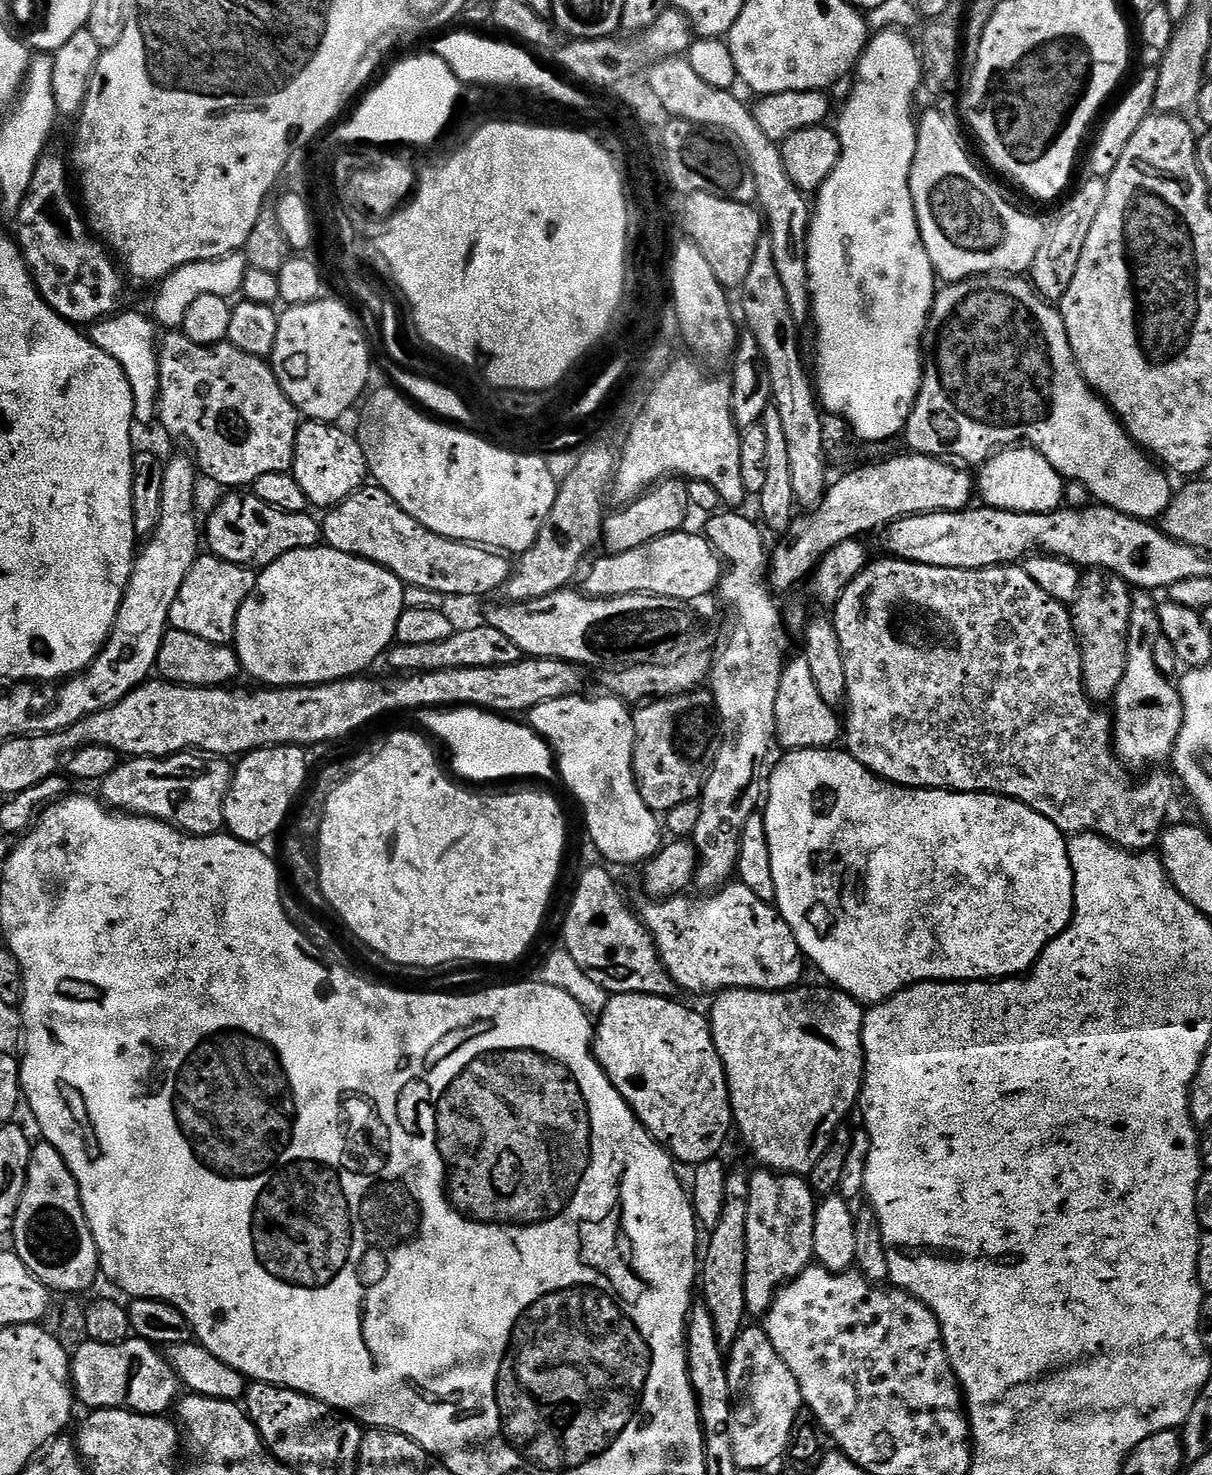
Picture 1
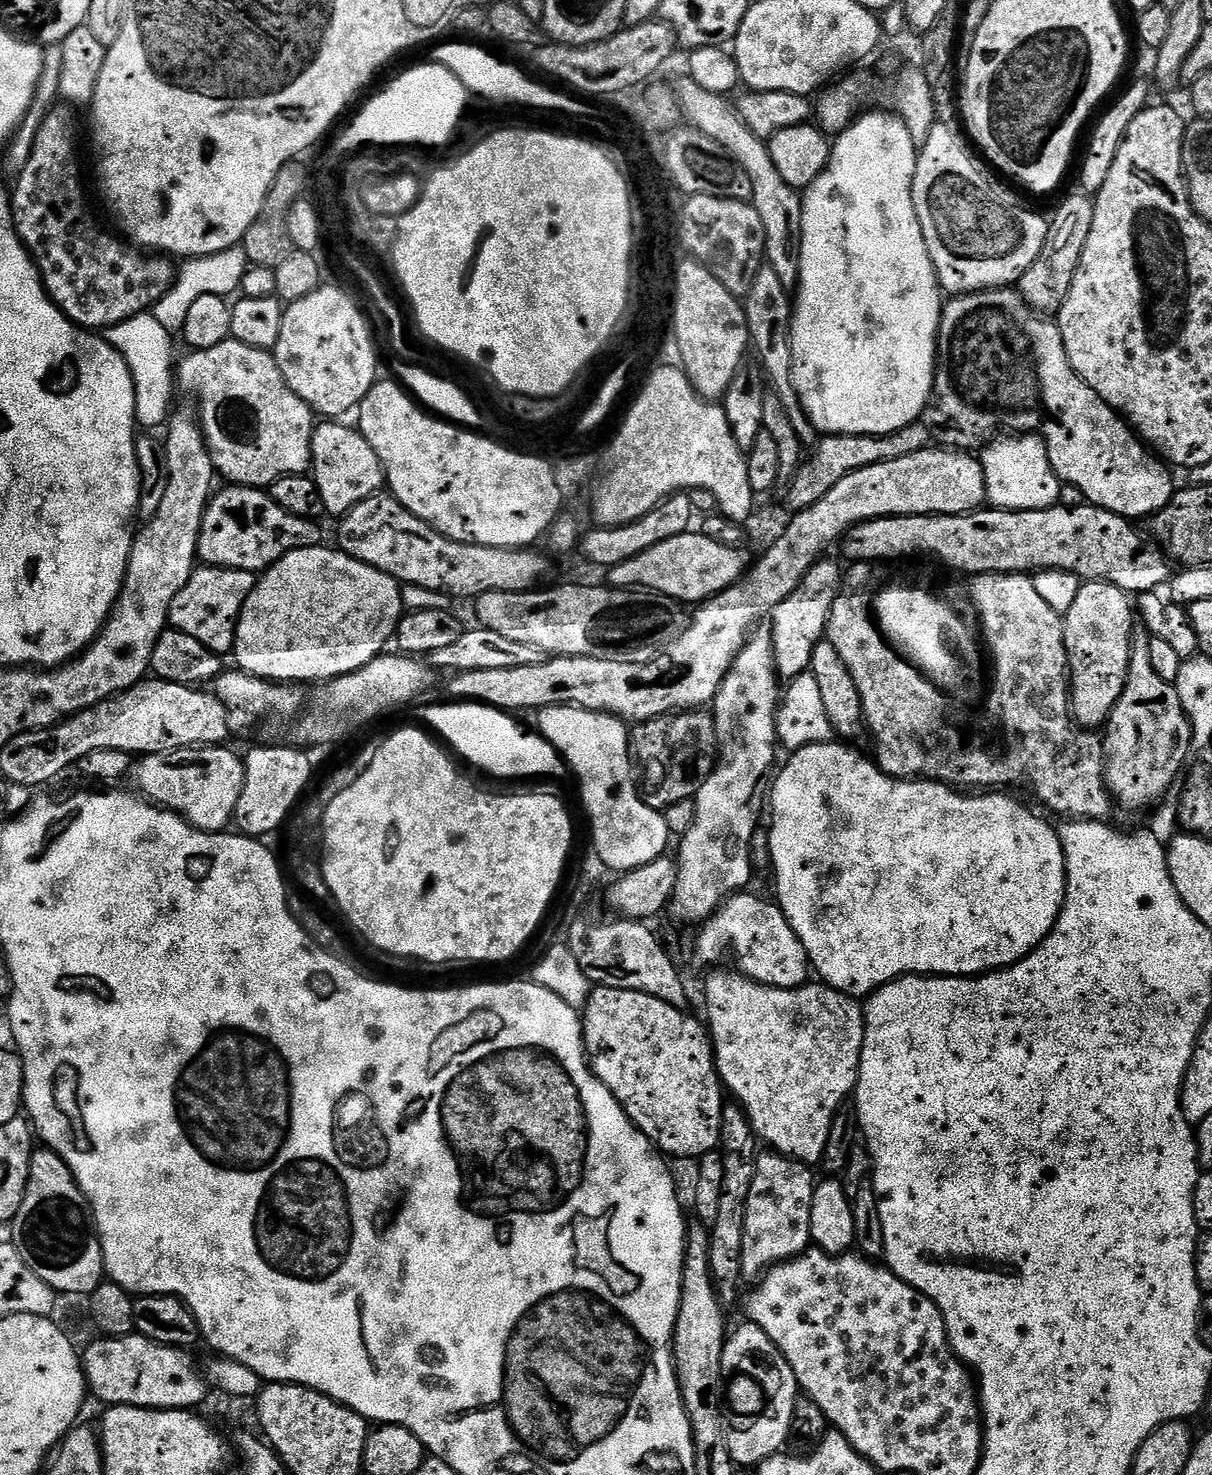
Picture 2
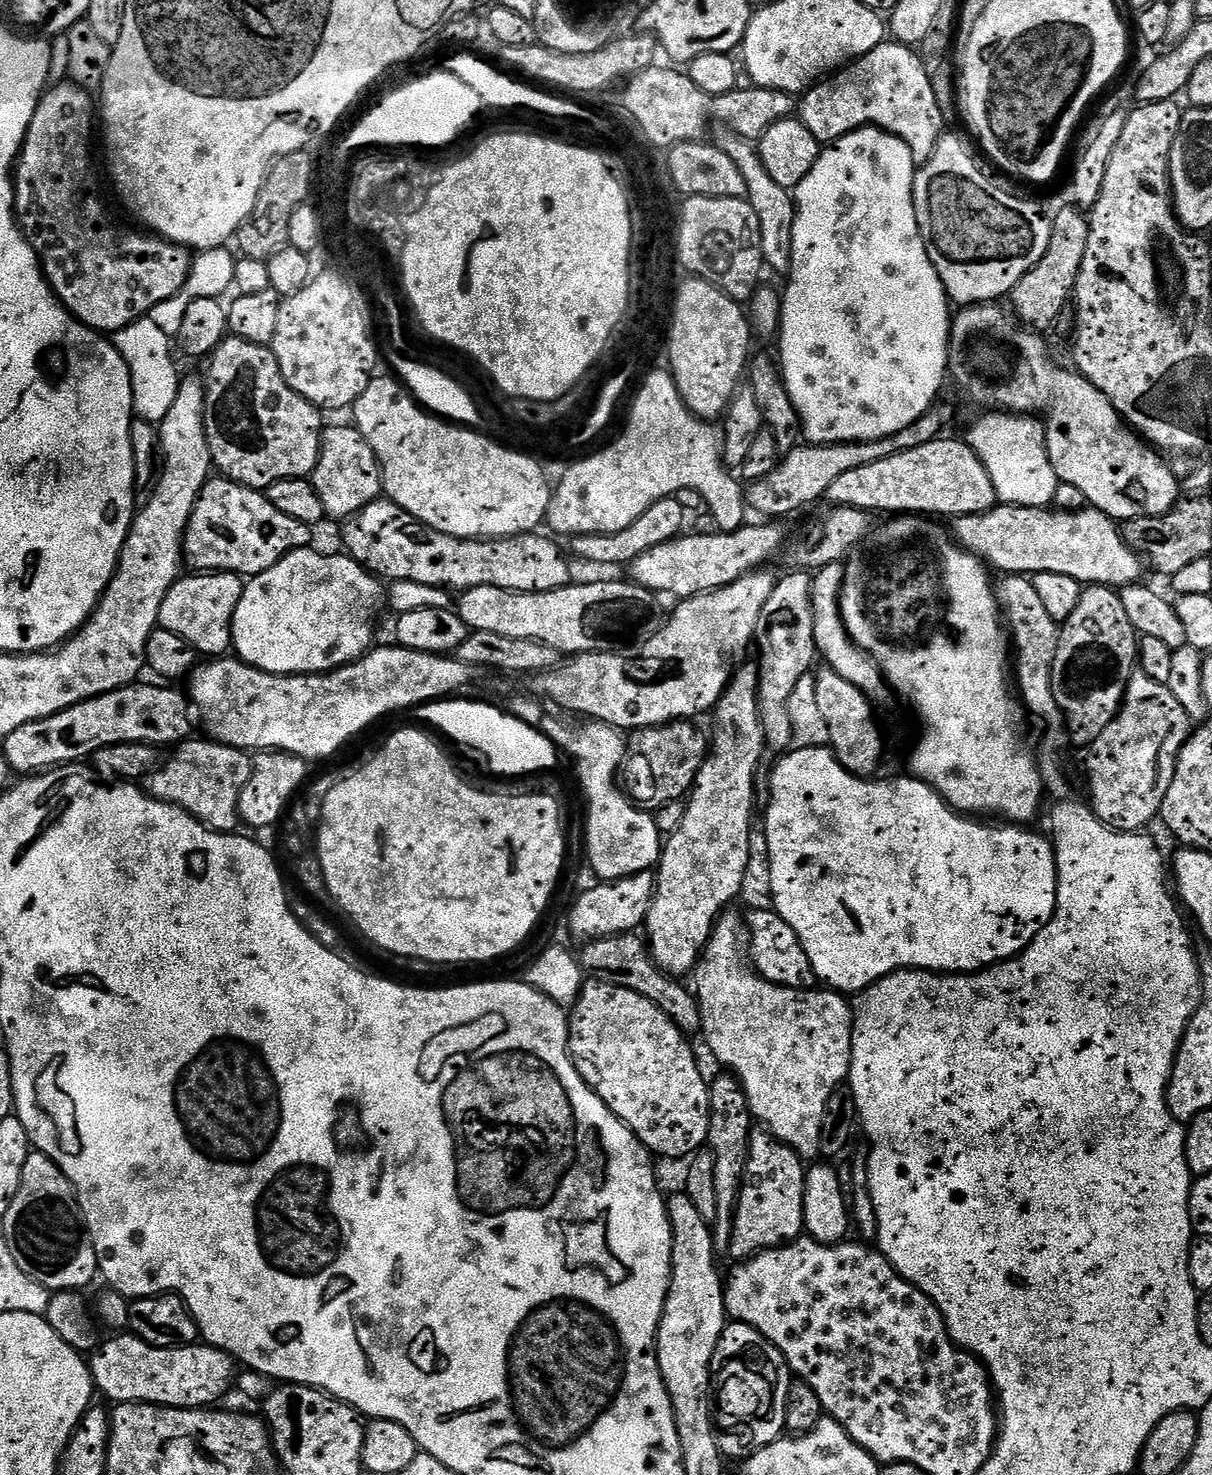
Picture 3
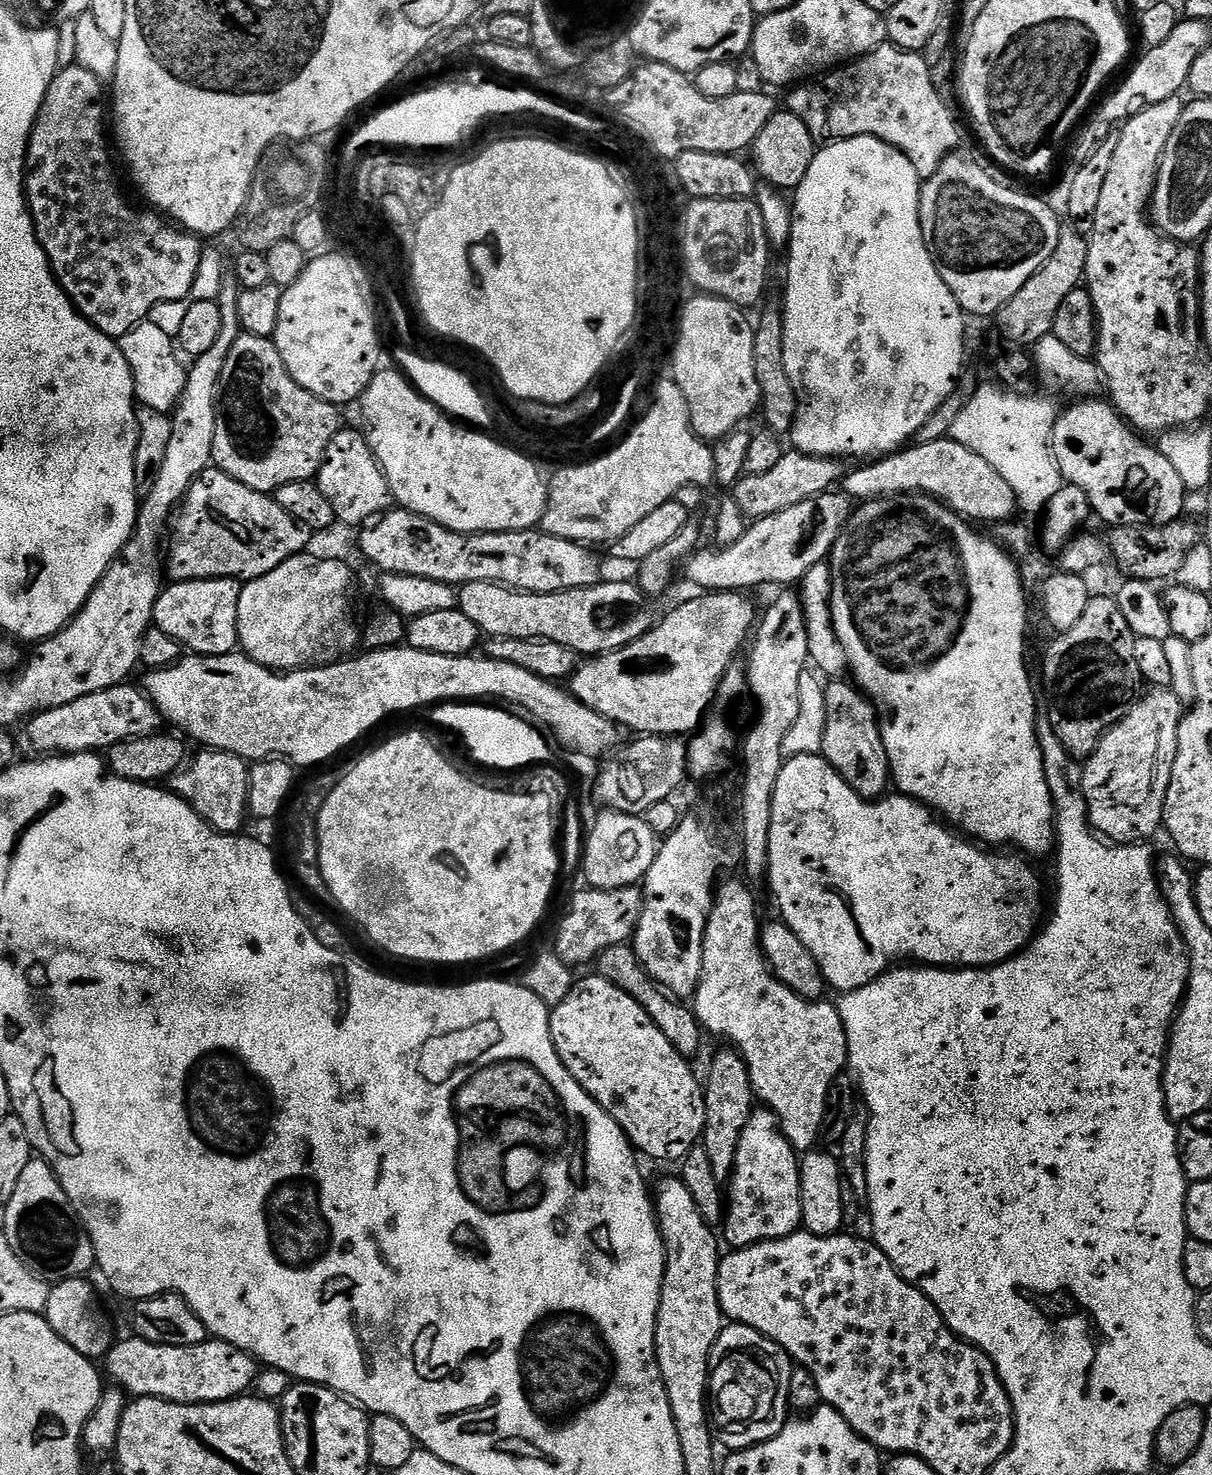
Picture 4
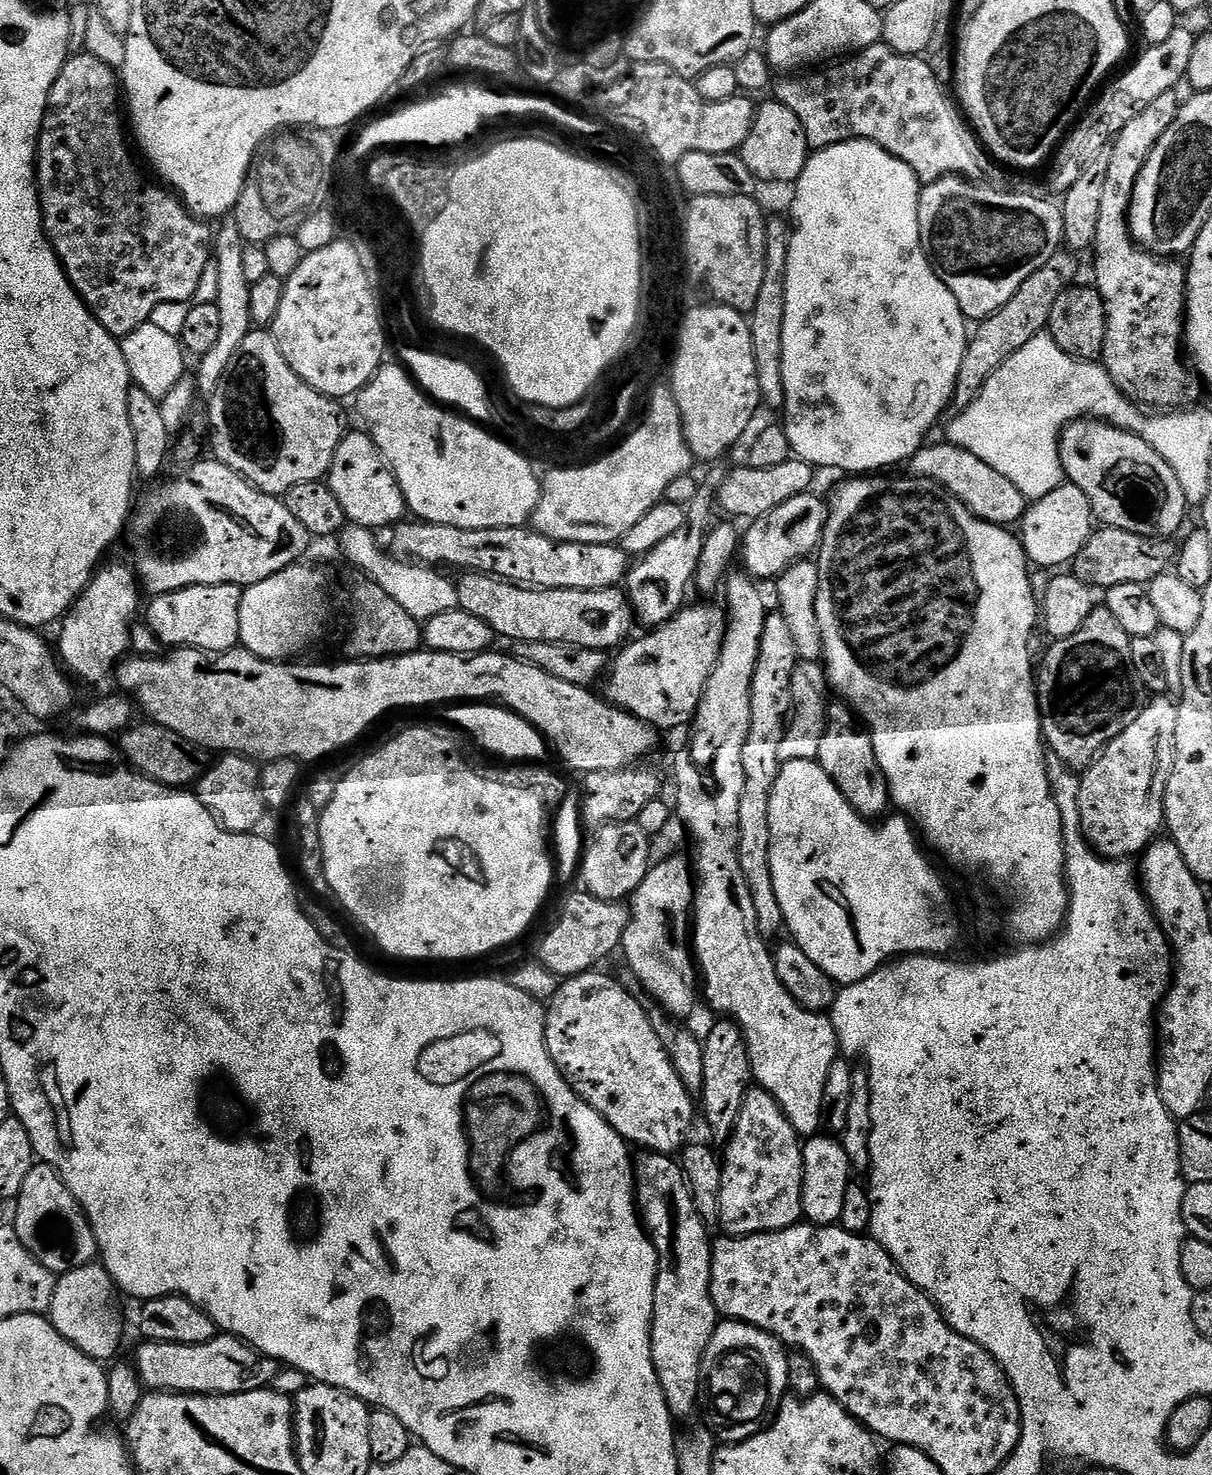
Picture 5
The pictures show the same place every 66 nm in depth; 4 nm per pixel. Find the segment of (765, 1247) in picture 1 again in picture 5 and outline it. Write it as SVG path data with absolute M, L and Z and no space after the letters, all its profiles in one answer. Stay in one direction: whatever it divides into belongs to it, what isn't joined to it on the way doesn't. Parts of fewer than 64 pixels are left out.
M753 1086L744 1099L742 1114L722 1152L720 1166L722 1190L720 1191L719 1227L729 1236L753 1236L759 1232L777 1232L801 1223L804 1215L802 1206L802 1182L804 1181L804 1150L802 1137L790 1126L782 1106L765 1088Z

